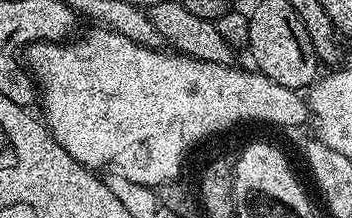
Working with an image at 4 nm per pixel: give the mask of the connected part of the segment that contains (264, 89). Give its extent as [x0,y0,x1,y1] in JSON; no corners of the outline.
[24,29,309,183]

